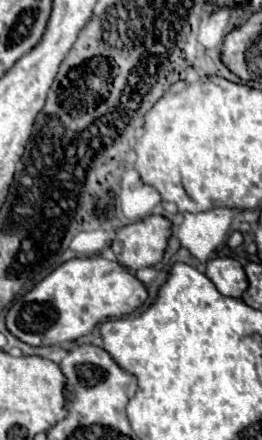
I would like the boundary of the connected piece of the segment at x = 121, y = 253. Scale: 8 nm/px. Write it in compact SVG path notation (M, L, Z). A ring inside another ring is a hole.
M154 214L120 228L116 240L112 242L112 250L120 264L136 272L162 260L170 236L172 222L166 216Z

